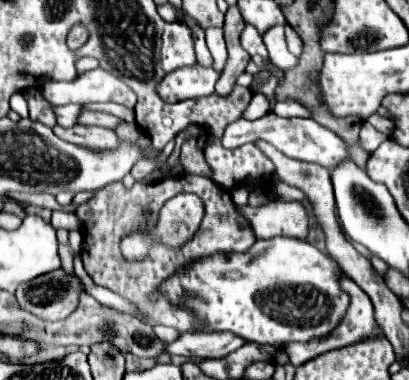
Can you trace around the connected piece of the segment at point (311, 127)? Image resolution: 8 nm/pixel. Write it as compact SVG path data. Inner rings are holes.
M272 112L254 120L254 122L236 120L236 122L228 124L222 138L220 138L220 144L224 148L238 148L238 146L254 142L258 138L270 142L272 146L276 146L280 152L284 152L290 158L304 160L304 162L314 162L314 164L320 164L328 170L334 170L340 164L340 160L344 160L348 156L346 144L332 130L326 130L324 126L314 122L312 118L280 118Z

